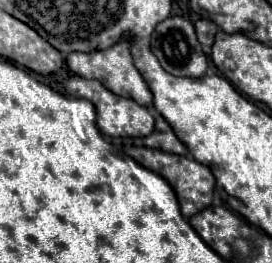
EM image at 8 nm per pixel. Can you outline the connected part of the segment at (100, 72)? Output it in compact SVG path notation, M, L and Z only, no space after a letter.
M119 42L113 48L95 50L95 52L89 52L89 54L71 52L67 56L67 66L69 66L71 72L75 72L83 78L95 78L95 80L103 82L103 86L107 86L107 90L111 90L113 94L119 94L123 98L131 98L131 100L139 102L141 106L149 106L153 102L147 82L143 80L139 70L133 66L133 58L131 58L131 52L129 52L129 42Z

